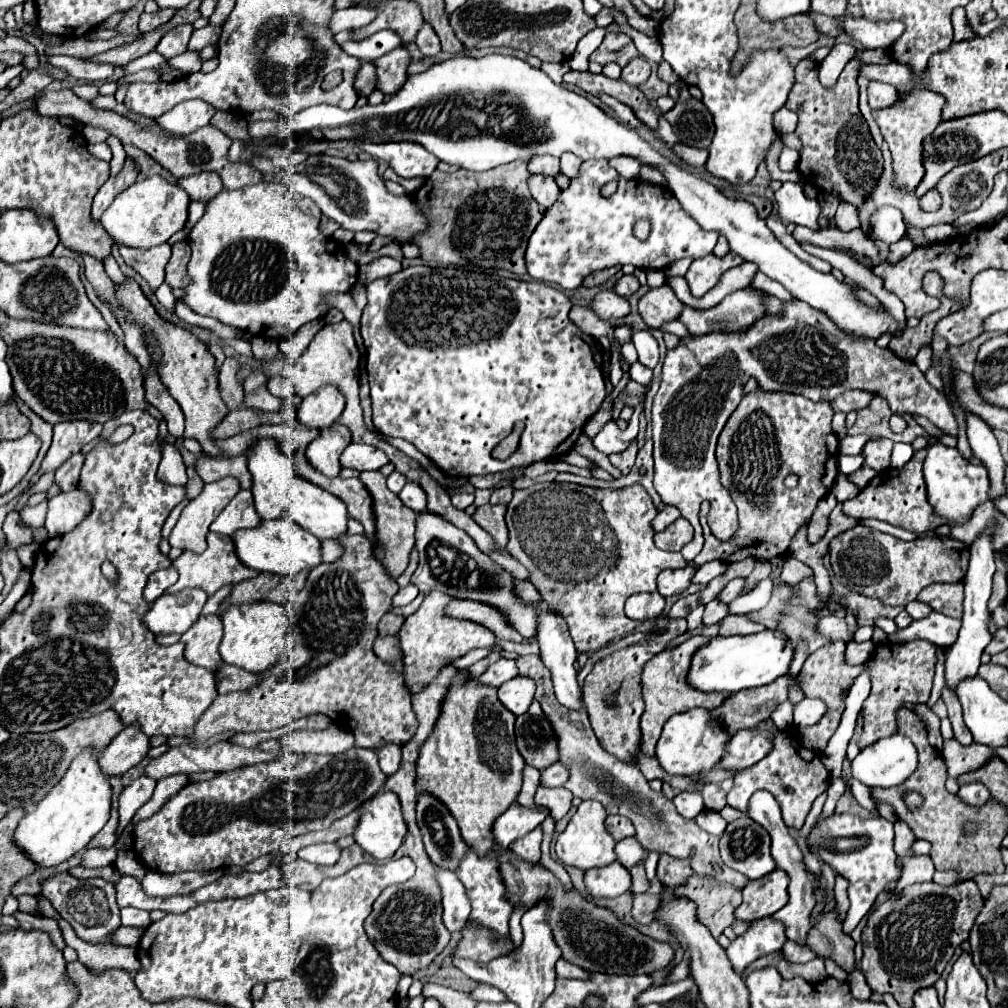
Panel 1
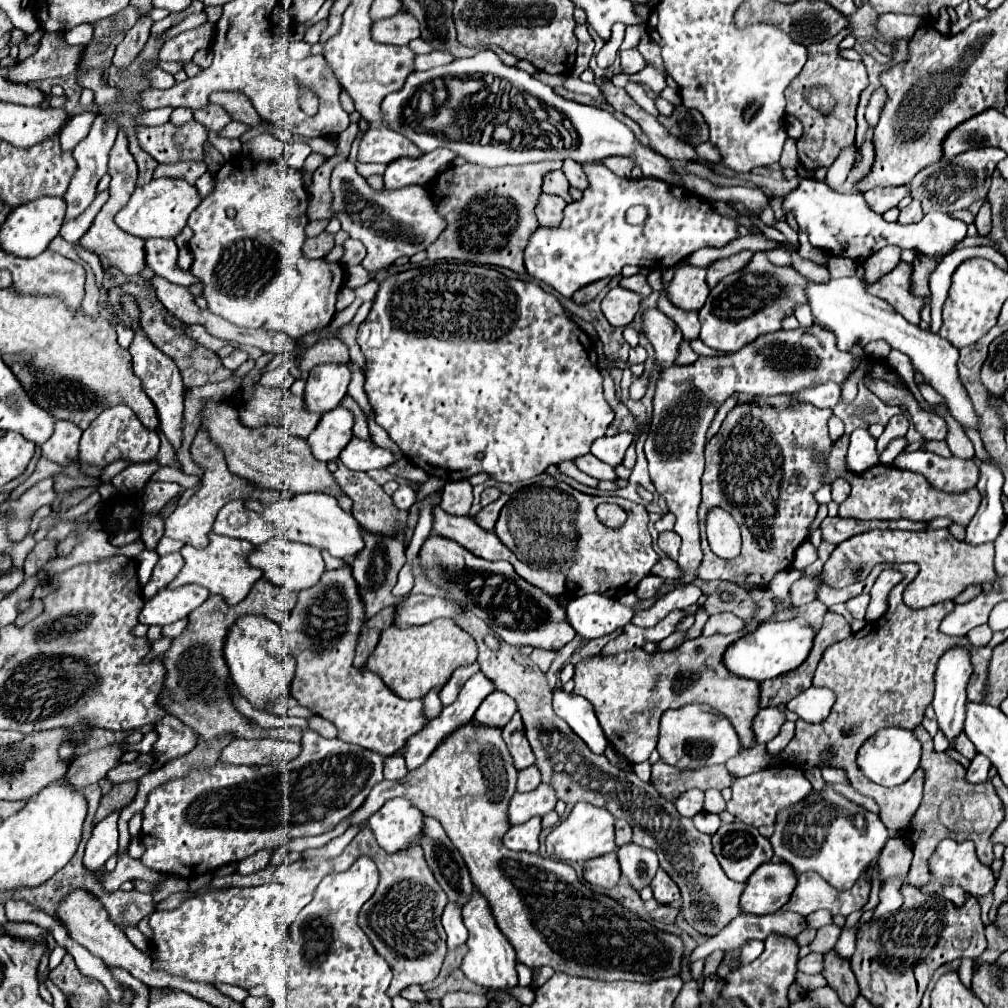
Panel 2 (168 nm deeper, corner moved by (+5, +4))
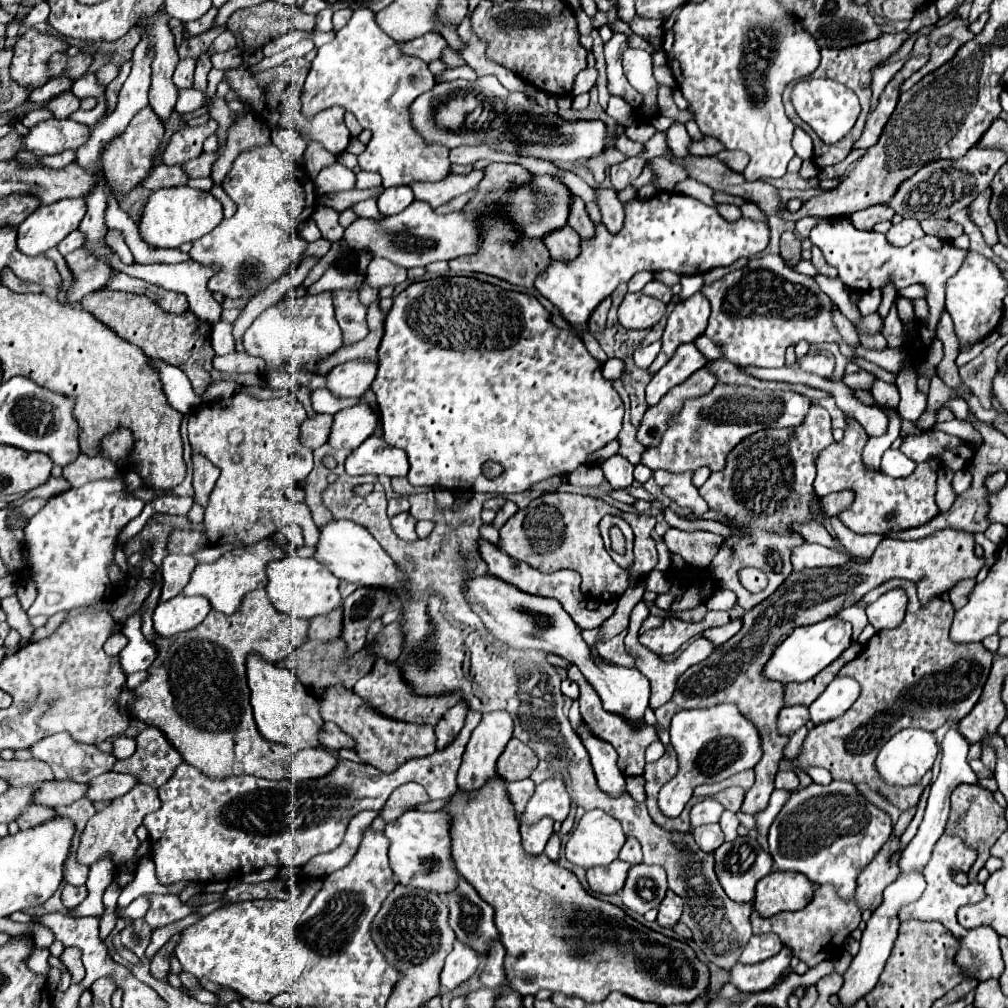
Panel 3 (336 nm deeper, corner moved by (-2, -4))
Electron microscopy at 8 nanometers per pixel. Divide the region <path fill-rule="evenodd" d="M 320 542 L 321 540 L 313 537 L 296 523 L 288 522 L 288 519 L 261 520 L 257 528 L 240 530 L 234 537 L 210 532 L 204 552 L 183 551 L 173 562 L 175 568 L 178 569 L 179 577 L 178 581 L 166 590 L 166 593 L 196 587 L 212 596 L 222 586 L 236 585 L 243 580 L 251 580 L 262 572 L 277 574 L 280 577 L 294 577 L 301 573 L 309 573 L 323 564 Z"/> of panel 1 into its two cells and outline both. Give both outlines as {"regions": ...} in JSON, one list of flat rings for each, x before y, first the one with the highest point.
{"regions":[[[288,519,261,520,257,528,238,531,233,540,238,558,245,566,261,573,294,577,301,573,309,573,323,564,320,553,321,540,296,523,288,522]],[[211,532,208,535,207,548,204,552,183,551,180,557,173,562,173,565,178,569,179,577,178,581,166,590,166,593,175,593,183,588,196,587,212,596,222,586,228,586,229,584,236,585,243,582,243,580,251,580,251,578,255,578,261,573,258,570,252,570,249,566,245,566,240,558,238,558,233,537]]]}

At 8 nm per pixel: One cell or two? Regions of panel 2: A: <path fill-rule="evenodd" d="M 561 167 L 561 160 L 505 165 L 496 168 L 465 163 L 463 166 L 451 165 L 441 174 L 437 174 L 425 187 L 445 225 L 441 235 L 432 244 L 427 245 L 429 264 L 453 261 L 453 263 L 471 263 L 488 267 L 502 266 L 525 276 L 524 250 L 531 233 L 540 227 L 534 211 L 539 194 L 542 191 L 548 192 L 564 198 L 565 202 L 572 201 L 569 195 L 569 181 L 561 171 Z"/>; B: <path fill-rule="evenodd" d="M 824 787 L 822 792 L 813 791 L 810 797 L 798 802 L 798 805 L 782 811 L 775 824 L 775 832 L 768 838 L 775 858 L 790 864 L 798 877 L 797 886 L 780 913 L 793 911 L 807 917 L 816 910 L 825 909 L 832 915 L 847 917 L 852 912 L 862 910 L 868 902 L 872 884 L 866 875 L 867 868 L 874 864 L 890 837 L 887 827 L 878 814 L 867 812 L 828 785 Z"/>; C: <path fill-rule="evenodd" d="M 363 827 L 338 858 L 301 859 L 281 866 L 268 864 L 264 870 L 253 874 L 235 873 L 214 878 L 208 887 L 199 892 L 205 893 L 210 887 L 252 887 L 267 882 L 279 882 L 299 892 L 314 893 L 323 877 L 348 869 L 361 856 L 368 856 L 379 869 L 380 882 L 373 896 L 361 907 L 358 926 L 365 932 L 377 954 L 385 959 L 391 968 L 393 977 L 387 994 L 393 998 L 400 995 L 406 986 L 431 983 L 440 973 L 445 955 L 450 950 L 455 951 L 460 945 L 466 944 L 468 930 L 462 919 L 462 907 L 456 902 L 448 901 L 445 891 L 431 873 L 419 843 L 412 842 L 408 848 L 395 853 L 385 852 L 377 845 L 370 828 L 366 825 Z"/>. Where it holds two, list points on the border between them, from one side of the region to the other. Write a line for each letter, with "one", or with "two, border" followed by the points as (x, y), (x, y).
A: two, border (560, 169), (547, 170), (542, 175), (542, 190)
B: two, border (865, 873), (850, 888), (839, 891), (815, 871), (802, 871), (797, 875)
C: two, border (448, 901), (443, 906), (441, 924), (446, 937), (446, 946), (449, 950)

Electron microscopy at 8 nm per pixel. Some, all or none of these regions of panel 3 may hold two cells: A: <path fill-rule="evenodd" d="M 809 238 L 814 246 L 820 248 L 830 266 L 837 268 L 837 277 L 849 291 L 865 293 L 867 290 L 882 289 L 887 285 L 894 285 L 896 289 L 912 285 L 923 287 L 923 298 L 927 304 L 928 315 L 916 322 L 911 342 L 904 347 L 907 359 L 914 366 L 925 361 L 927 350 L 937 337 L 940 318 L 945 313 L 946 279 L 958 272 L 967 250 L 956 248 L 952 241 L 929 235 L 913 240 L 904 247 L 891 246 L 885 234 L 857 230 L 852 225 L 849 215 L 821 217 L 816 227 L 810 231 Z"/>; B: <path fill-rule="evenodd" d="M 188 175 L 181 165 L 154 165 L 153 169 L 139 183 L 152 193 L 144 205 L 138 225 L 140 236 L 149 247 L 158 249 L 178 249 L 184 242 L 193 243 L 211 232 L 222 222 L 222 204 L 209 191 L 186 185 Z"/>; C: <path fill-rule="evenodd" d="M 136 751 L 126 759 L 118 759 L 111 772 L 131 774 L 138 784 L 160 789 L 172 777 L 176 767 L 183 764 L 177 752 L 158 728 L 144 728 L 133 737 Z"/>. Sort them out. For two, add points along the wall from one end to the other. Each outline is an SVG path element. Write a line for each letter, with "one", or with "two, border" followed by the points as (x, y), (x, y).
A: one
B: two, border (185, 185), (162, 187), (151, 191)
C: one

